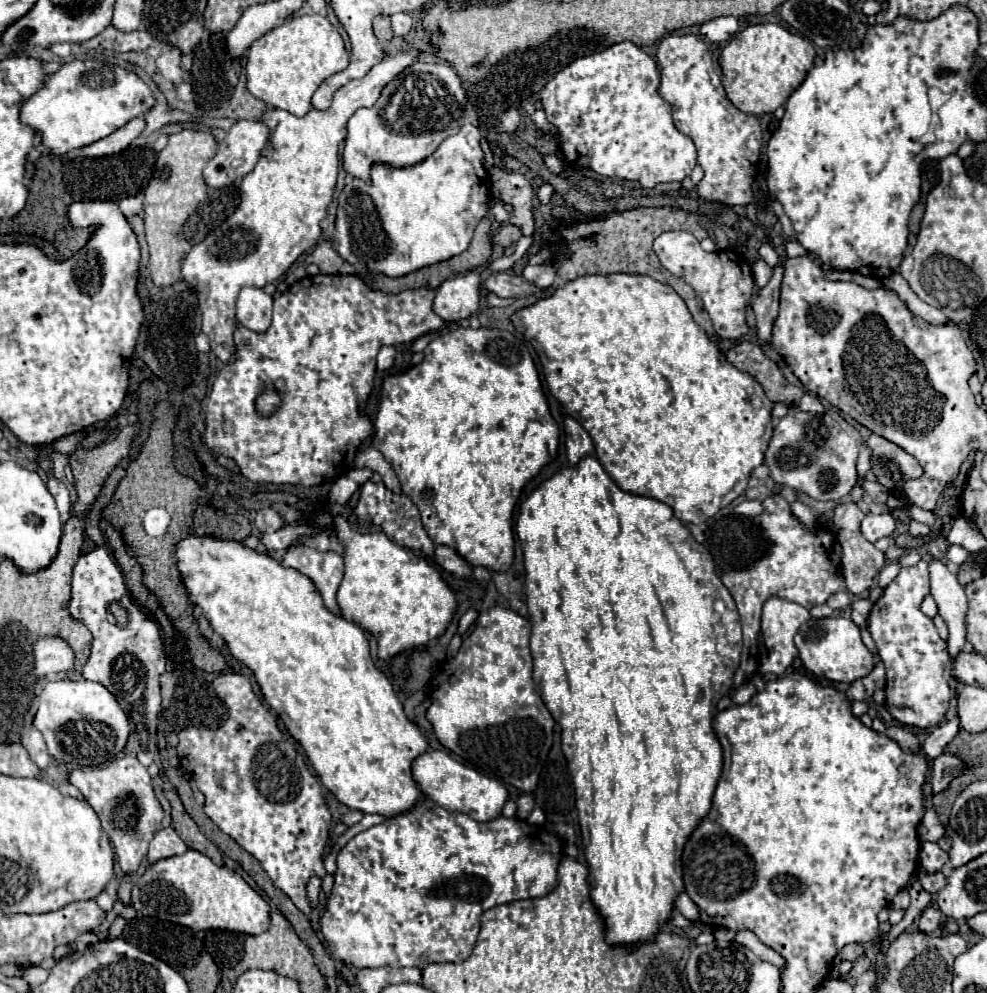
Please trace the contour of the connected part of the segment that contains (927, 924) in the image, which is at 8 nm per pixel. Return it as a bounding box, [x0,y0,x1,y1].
[917,905,941,935]

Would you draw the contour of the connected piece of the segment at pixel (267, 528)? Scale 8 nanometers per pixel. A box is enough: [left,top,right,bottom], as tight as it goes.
[255,509,285,533]

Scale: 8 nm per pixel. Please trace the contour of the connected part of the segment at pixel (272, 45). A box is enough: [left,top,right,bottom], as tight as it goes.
[247,15,349,117]

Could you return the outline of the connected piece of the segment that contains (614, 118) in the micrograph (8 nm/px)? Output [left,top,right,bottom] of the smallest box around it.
[539,41,697,187]

